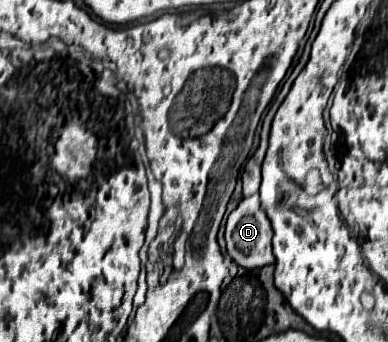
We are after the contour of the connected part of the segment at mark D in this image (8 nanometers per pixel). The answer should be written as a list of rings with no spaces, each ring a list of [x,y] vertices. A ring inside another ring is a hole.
[[[254,194],[250,198],[242,198],[242,202],[230,212],[226,222],[226,246],[232,260],[244,268],[262,268],[266,264],[274,264],[272,254],[272,228],[266,218],[266,212],[260,206],[260,196]]]

